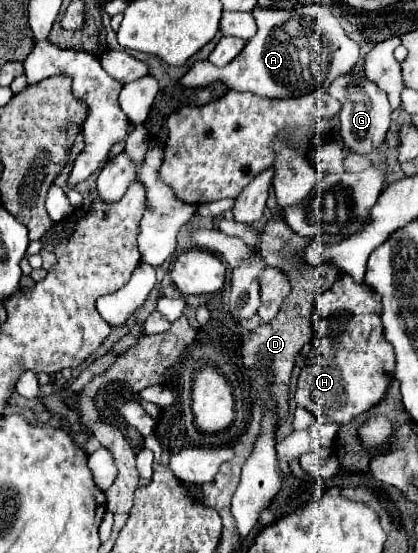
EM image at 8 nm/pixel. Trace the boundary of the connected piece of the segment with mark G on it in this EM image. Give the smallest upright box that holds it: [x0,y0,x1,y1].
[327,72,391,154]

